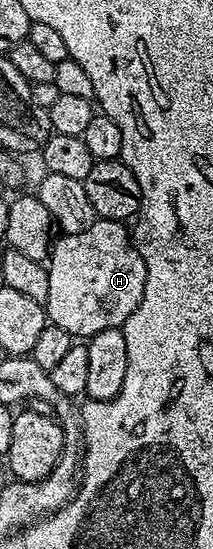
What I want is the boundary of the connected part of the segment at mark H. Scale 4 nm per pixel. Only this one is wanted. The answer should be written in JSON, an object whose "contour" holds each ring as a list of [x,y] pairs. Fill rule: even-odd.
{"contour":[[[97,218],[82,232],[61,233],[52,243],[46,265],[50,276],[47,321],[70,332],[73,339],[87,340],[98,332],[123,327],[144,298],[146,264],[125,223]]]}

